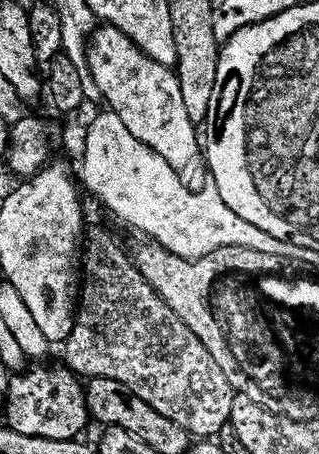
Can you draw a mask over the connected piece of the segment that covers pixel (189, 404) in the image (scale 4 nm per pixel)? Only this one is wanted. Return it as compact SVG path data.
M95 226L92 230L90 227L85 234L85 245L81 250L81 297L77 302L75 327L62 350L62 361L68 369L88 379L121 380L121 384L137 392L141 400L157 408L161 416L173 420L173 424L192 436L215 436L226 422L232 421L237 391L231 386L224 367L217 364L209 348L205 348L189 324L185 324L185 320L181 320L162 295L151 287L135 266L132 255L128 251L126 254L103 226Z

